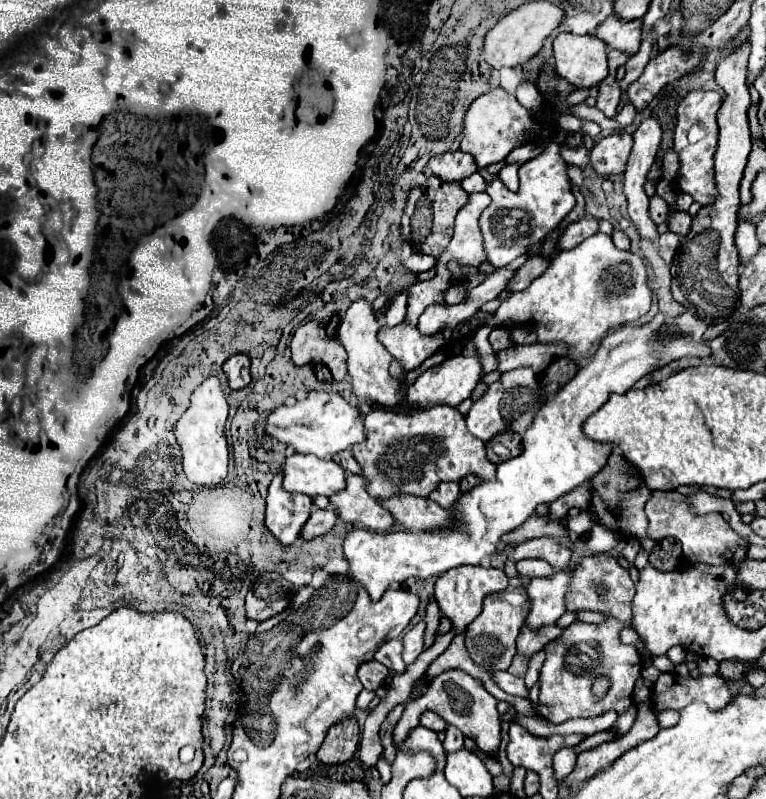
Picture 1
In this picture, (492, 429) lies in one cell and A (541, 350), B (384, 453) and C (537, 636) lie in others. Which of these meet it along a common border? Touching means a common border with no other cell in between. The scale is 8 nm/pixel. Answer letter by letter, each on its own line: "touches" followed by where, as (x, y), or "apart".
A: touches (522, 366)
B: touches (471, 433)
C: apart

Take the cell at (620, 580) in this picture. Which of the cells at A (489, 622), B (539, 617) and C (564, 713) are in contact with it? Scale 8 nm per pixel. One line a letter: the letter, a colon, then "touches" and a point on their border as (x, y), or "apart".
A: apart
B: touches (568, 591)
C: touches (616, 620)

